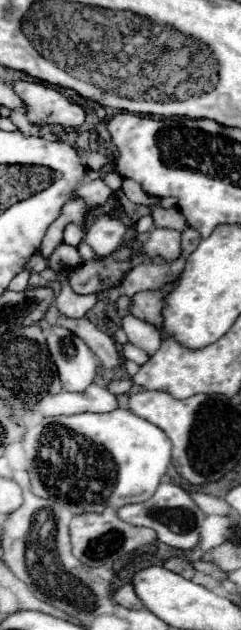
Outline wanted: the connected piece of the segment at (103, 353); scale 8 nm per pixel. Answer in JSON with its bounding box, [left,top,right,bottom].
[60,315,120,369]

